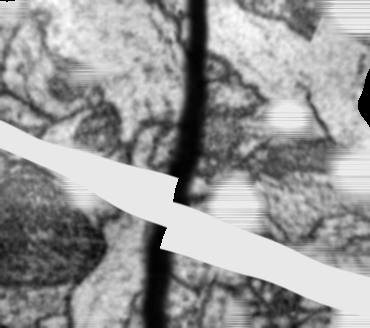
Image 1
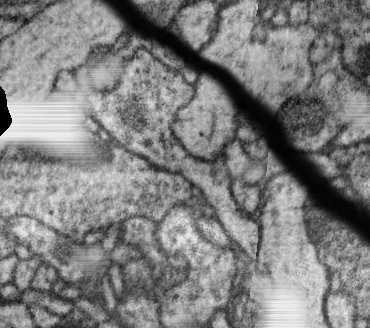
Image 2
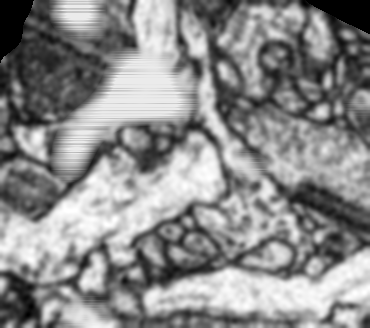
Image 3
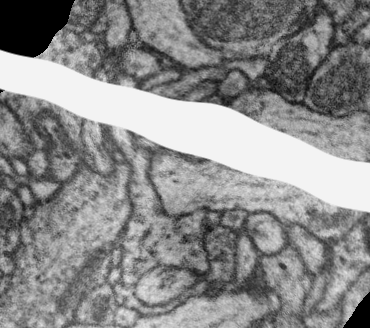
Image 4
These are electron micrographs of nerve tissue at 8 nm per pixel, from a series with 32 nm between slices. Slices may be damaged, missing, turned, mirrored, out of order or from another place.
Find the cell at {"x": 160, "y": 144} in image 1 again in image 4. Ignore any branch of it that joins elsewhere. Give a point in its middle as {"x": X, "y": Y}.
{"x": 234, "y": 83}

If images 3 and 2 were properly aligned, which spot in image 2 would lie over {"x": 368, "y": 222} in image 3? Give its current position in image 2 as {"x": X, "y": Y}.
{"x": 35, "y": 150}

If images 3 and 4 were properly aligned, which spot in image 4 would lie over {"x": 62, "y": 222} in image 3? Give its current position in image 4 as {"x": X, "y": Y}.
{"x": 325, "y": 129}

